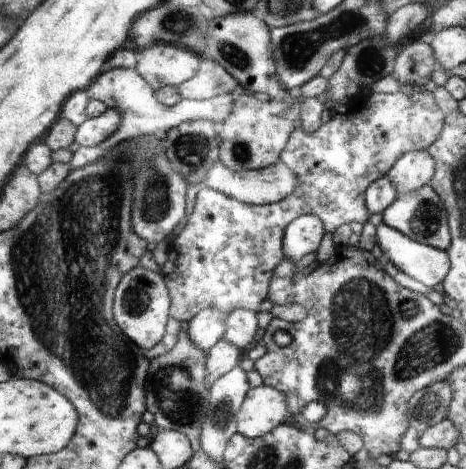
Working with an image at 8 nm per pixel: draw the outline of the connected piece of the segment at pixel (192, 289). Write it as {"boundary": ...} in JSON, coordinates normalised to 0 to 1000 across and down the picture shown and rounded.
{"boundary":[[[882,190],[882,203],[852,196],[843,203],[770,198],[749,220],[717,232],[676,284],[655,284],[642,269],[624,284],[622,301],[592,352],[616,352],[637,377],[642,394],[622,418],[584,435],[526,435],[472,407],[429,397],[414,454],[395,469],[393,493],[371,514],[363,552],[350,565],[350,586],[367,620],[367,676],[382,687],[416,680],[433,659],[466,655],[485,670],[521,657],[552,667],[556,646],[579,629],[582,591],[609,554],[607,499],[624,471],[642,461],[678,456],[700,478],[702,497],[719,497],[734,480],[788,473],[785,403],[830,373],[856,335],[873,322],[903,322],[931,307],[946,288],[951,237],[933,224],[921,192]]]}

